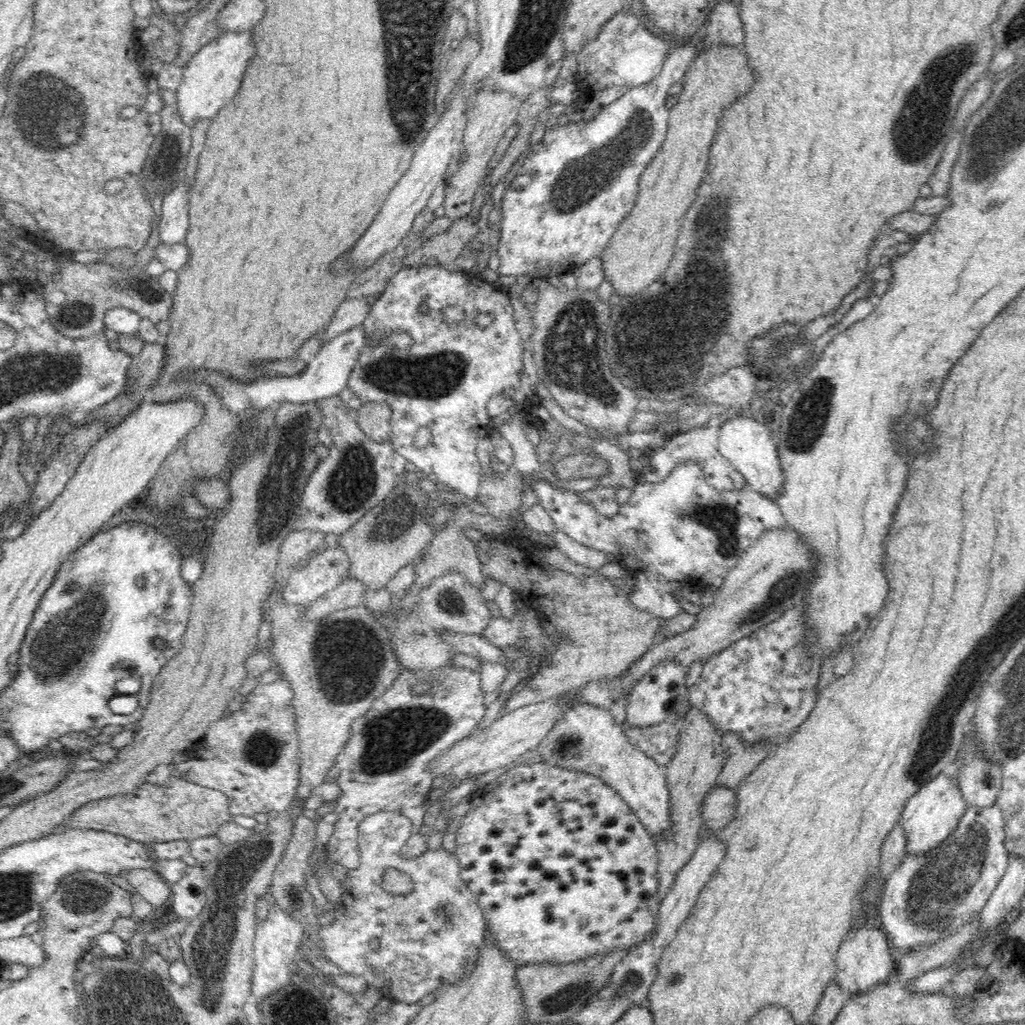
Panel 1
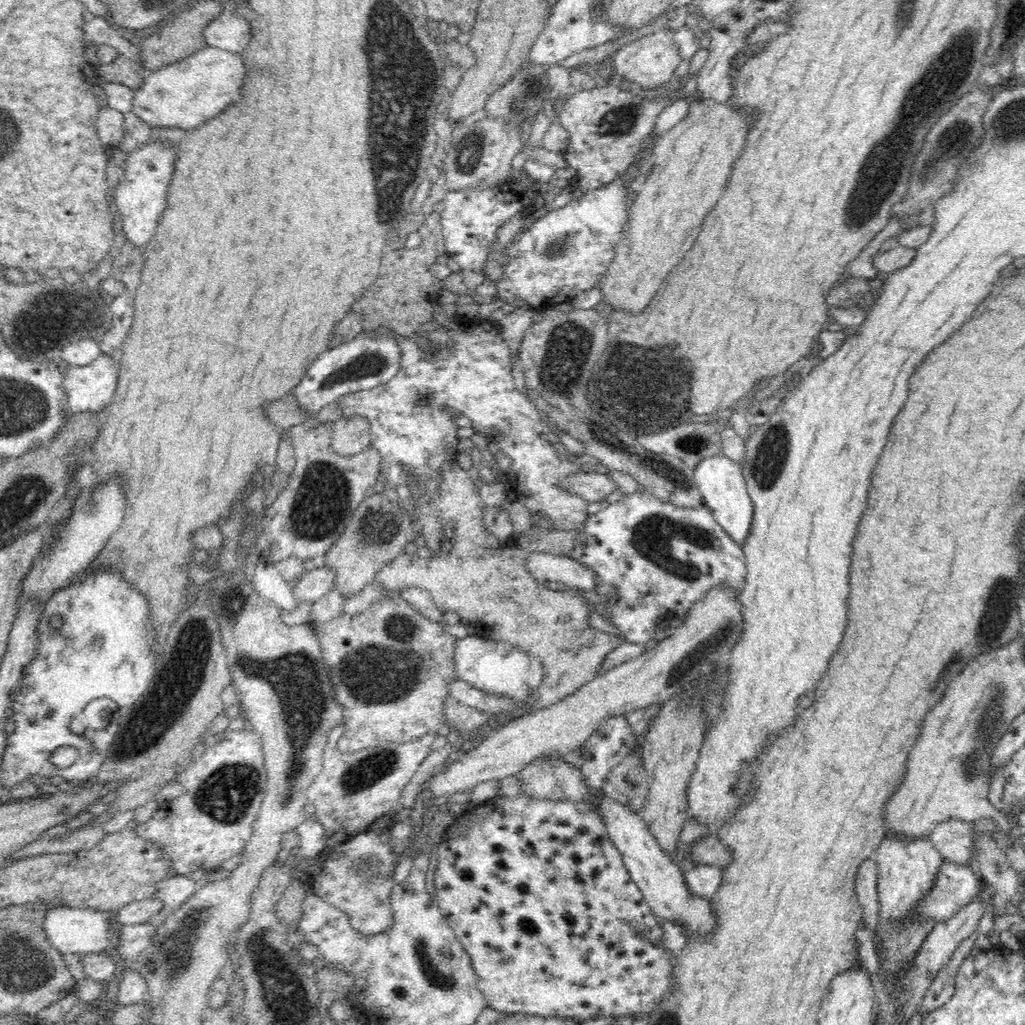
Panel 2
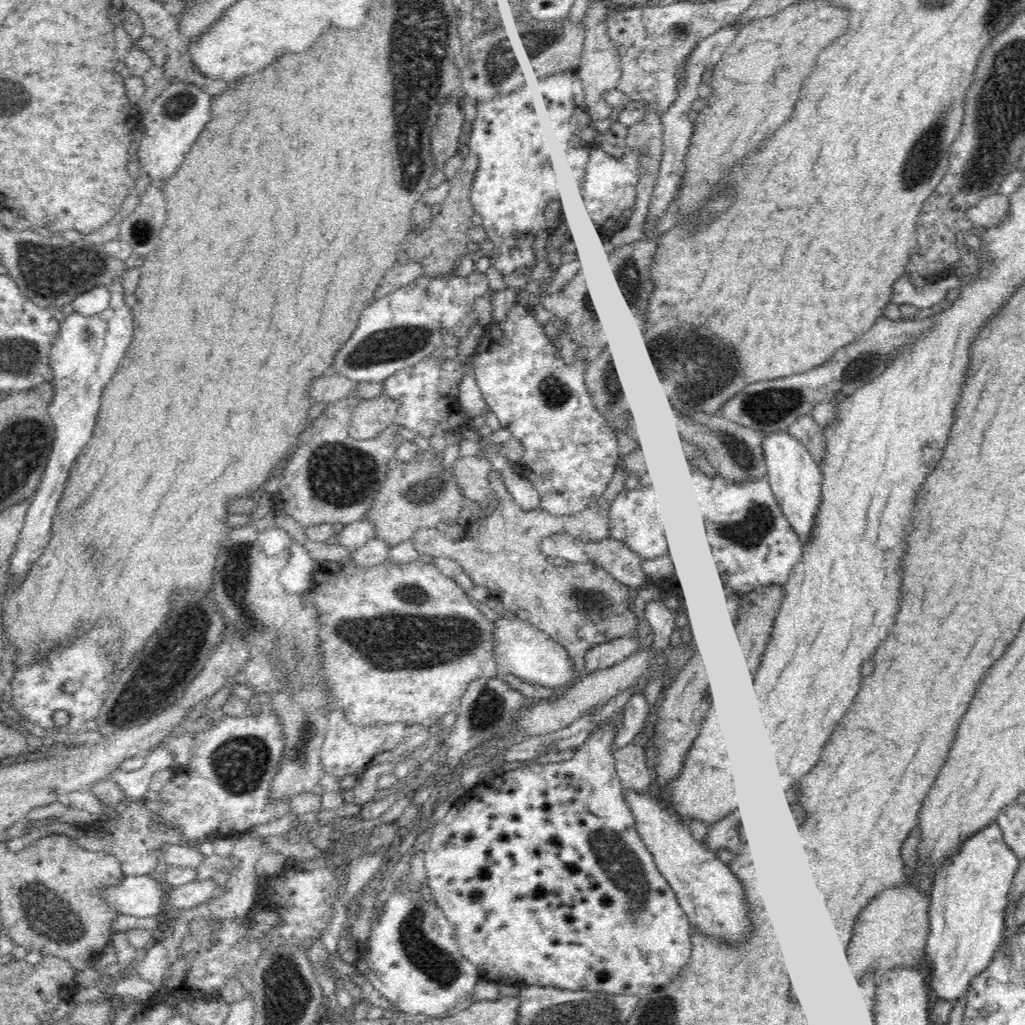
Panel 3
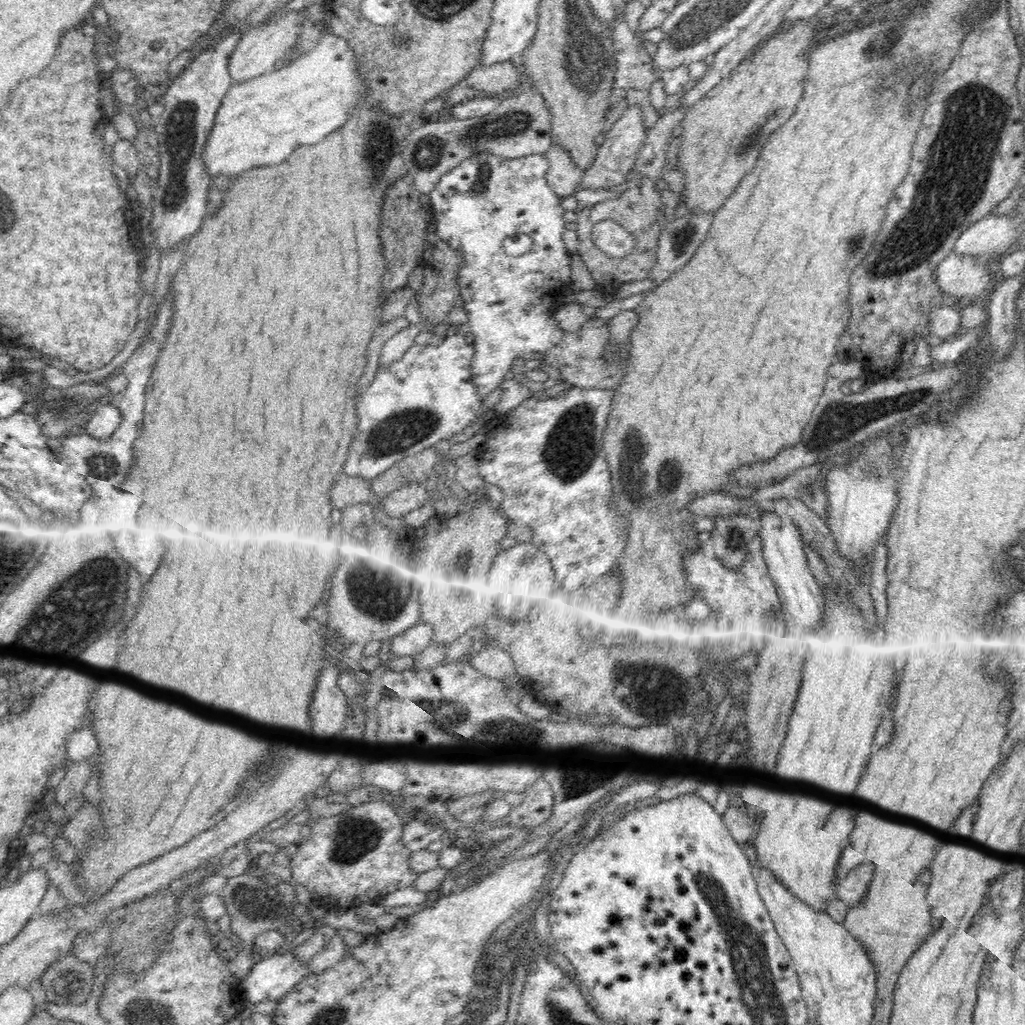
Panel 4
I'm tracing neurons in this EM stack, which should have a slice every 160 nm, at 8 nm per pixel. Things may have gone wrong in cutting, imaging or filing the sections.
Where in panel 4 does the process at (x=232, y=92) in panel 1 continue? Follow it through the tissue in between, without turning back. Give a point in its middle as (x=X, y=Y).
(x=261, y=122)

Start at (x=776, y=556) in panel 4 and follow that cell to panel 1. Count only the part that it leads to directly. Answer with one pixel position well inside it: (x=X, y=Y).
(x=744, y=442)

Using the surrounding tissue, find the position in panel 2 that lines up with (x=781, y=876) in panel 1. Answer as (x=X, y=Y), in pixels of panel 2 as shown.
(x=764, y=915)

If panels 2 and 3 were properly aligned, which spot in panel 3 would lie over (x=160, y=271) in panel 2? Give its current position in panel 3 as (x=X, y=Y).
(x=173, y=235)

